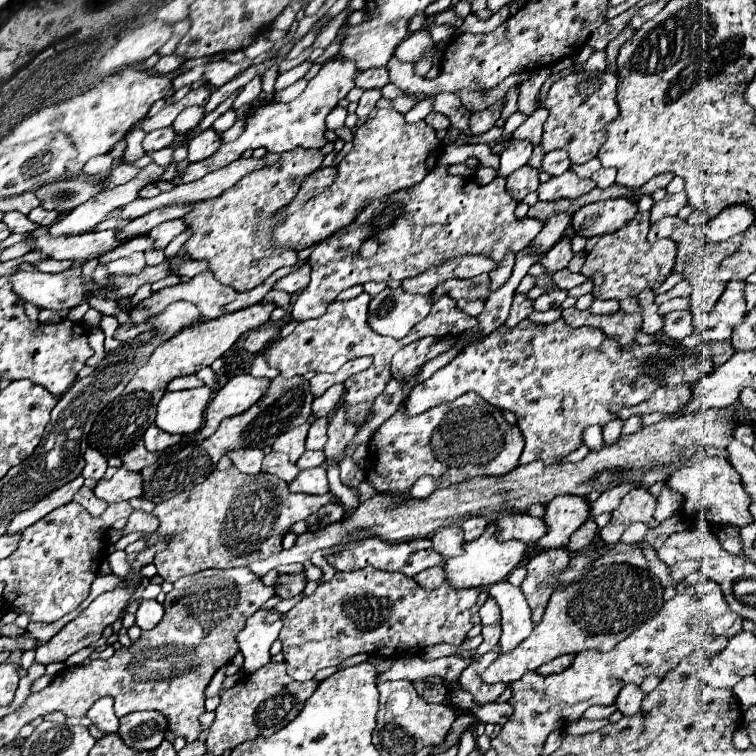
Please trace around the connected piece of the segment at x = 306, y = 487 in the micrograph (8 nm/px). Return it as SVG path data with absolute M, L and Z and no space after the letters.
M324 466L314 469L304 469L298 473L298 477L290 483L290 491L294 493L310 493L310 495L324 495L328 493L328 479Z

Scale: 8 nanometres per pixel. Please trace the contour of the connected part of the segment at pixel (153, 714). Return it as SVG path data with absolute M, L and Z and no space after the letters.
M138 711L128 713L120 719L118 735L132 749L156 749L168 731L168 721L160 711Z

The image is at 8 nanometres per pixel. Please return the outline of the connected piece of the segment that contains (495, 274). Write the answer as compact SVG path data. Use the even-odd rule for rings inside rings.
M504 255L504 259L500 259L500 263L496 263L496 269L490 271L490 279L492 279L492 291L500 287L500 283L506 283L510 273L512 273L512 261L514 255Z

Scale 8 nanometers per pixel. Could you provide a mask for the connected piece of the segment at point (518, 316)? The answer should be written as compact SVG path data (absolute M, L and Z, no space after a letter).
M514 295L512 309L510 309L510 315L508 315L508 319L506 319L506 325L508 325L508 327L516 327L522 319L528 319L532 311L534 311L532 301L526 299L526 295Z

